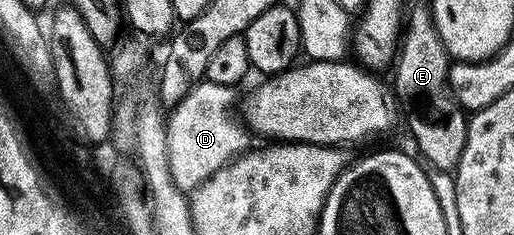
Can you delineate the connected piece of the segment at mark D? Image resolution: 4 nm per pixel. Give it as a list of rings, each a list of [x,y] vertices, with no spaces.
[[[204,81],[197,84],[170,112],[166,120],[169,169],[180,191],[191,193],[194,187],[195,190],[202,188],[203,182],[210,175],[221,170],[248,146],[248,132],[237,115],[235,120],[235,115],[231,112],[235,93],[235,87]]]

